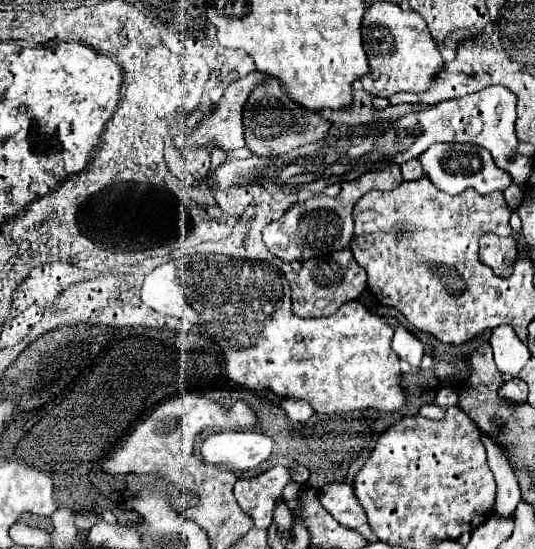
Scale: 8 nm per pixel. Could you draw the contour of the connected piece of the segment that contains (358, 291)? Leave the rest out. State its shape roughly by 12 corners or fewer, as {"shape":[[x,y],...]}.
{"shape":[[350,247],[302,263],[298,317],[328,317],[366,291]]}

